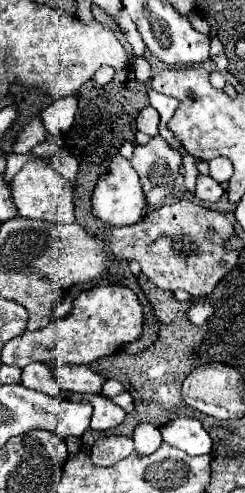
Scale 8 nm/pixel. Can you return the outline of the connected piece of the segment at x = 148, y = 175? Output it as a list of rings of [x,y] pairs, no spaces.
[[[155,136],[145,146],[135,146],[131,164],[139,172],[147,208],[157,208],[173,190],[179,174],[181,154],[161,138]]]

